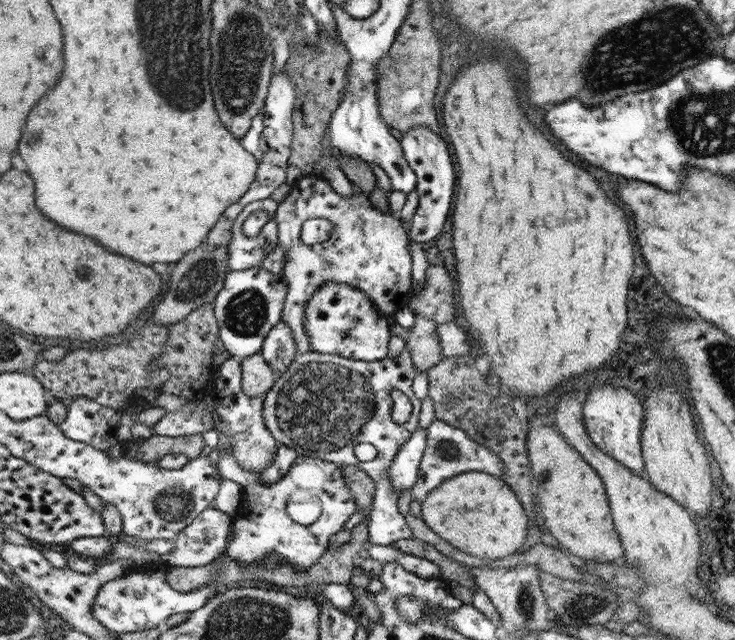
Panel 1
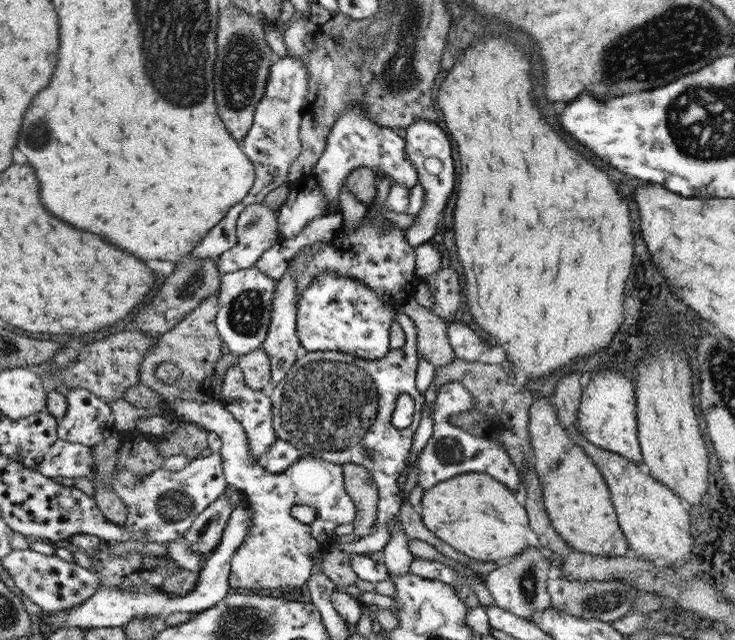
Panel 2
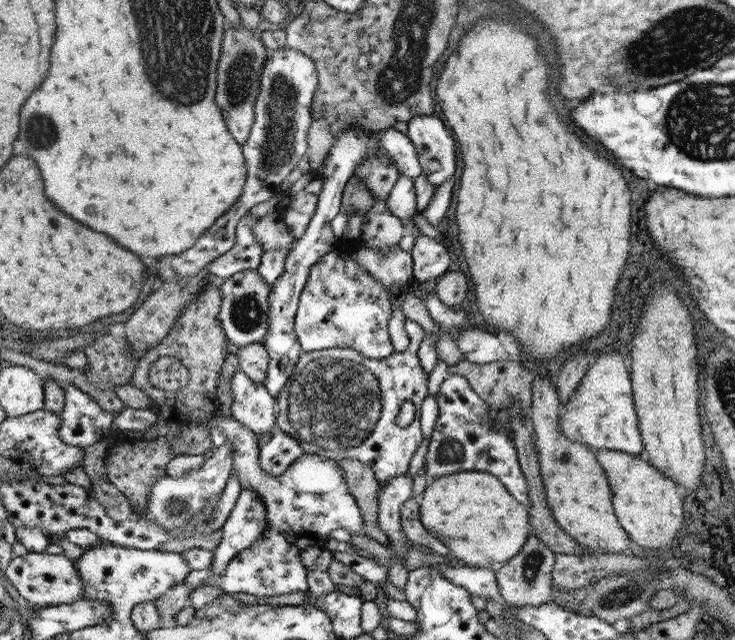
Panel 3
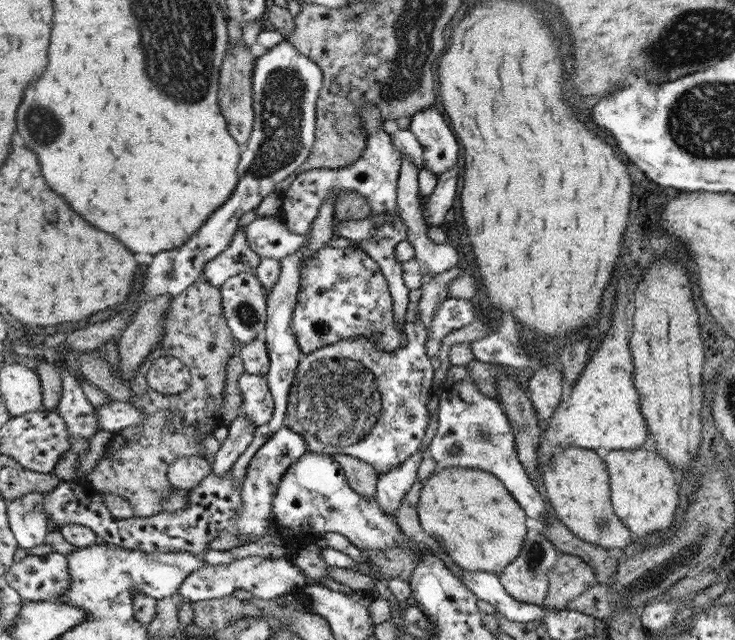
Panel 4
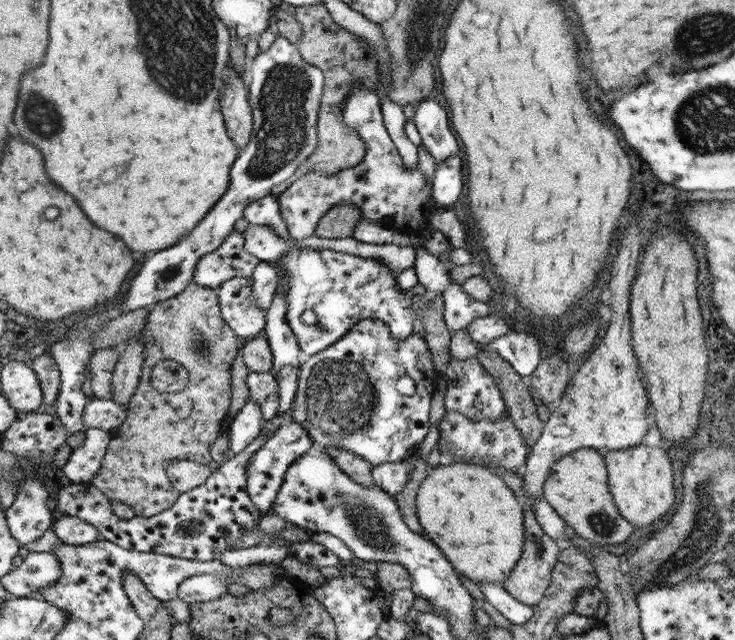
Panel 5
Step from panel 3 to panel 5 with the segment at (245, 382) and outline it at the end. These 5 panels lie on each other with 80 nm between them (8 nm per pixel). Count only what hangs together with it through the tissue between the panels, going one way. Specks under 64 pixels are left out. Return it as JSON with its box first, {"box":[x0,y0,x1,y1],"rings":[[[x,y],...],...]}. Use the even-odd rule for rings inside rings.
{"box":[247,371,280,421],"rings":[[[272,371],[250,372],[247,377],[250,399],[259,405],[265,421],[274,418],[280,406],[278,380]]]}

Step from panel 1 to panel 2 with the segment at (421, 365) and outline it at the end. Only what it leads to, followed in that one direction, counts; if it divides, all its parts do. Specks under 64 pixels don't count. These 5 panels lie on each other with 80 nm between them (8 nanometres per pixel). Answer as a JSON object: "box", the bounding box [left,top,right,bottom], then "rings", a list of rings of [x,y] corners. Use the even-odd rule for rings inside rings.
{"box":[397,298,457,367],"rings":[[[415,298],[397,311],[410,317],[416,325],[418,356],[428,359],[435,367],[450,364],[457,358],[448,340],[450,322],[420,306]]]}

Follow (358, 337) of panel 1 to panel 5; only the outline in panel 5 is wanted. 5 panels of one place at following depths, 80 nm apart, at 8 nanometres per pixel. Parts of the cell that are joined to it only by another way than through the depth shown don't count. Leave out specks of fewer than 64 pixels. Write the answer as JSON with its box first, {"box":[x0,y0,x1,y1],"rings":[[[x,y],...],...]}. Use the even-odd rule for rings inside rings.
{"box":[274,247,433,356],"rings":[[[292,247],[284,253],[279,261],[274,263],[280,275],[285,278],[287,286],[287,313],[286,320],[292,333],[296,336],[300,350],[310,356],[322,352],[332,346],[338,340],[343,339],[353,326],[364,319],[381,320],[392,338],[402,340],[413,335],[412,324],[416,320],[423,320],[429,300],[433,297],[432,292],[423,296],[415,297],[409,290],[401,289],[397,285],[395,276],[389,268],[377,261],[364,259],[356,254],[338,252],[334,249],[315,249],[308,247]]]}

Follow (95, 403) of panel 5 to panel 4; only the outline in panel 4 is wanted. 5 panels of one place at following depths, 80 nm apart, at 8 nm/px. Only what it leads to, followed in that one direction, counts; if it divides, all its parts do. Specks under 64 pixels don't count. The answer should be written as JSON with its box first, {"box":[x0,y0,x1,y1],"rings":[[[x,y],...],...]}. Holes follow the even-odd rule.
{"box":[96,401,143,433],"rings":[[[122,401],[104,403],[96,408],[97,420],[100,420],[101,430],[115,433],[129,426],[139,425],[143,414],[132,404]]]}

